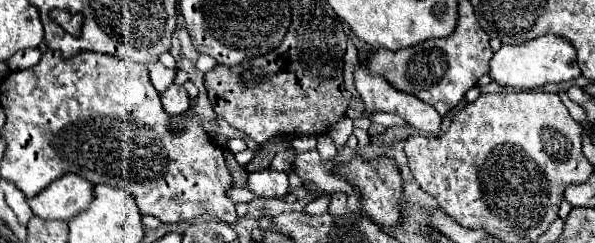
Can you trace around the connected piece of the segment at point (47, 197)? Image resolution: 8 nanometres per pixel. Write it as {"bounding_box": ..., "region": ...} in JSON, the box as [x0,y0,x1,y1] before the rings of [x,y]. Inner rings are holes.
{"bounding_box":[29,174,95,220],"region":[[[65,174],[29,200],[31,210],[45,220],[69,220],[87,210],[95,198],[93,184],[77,174]]]}

